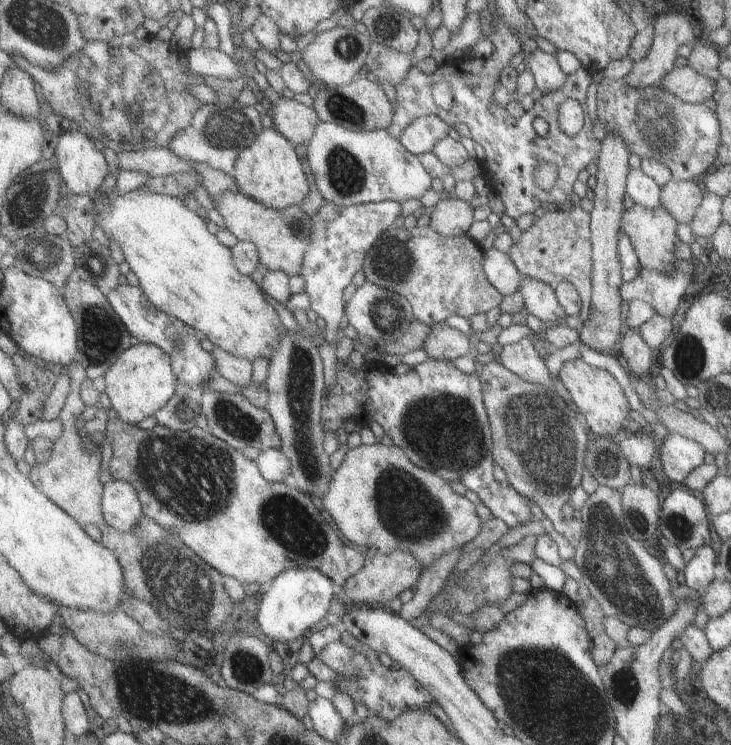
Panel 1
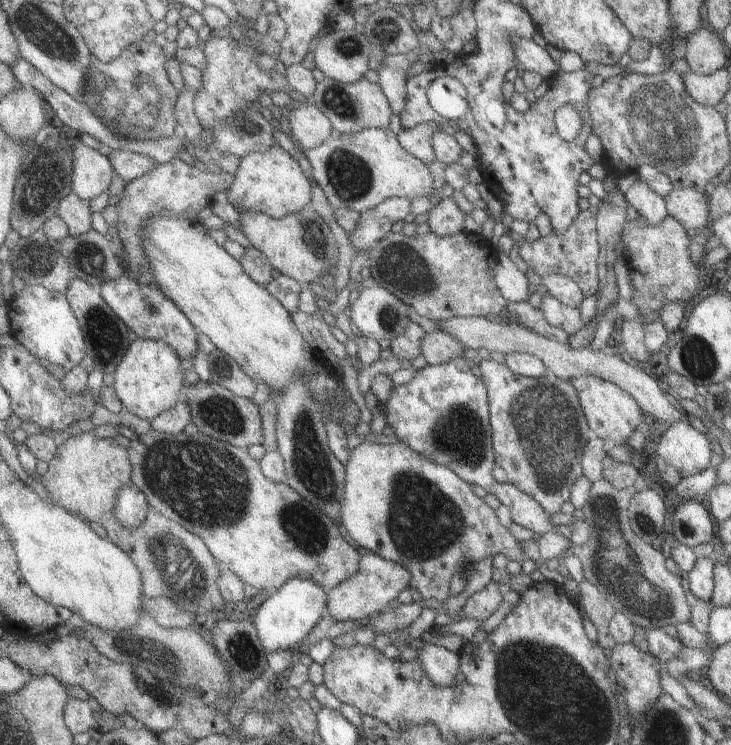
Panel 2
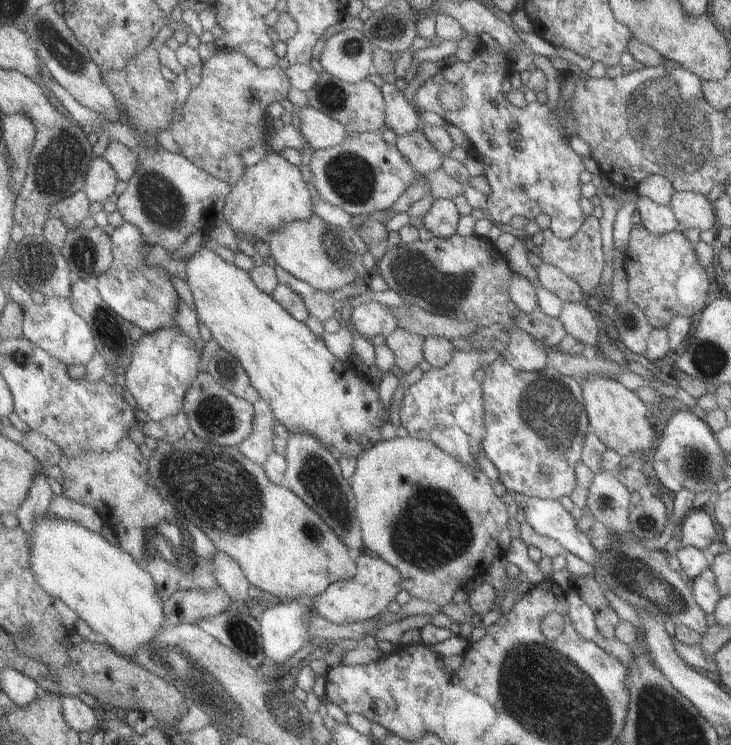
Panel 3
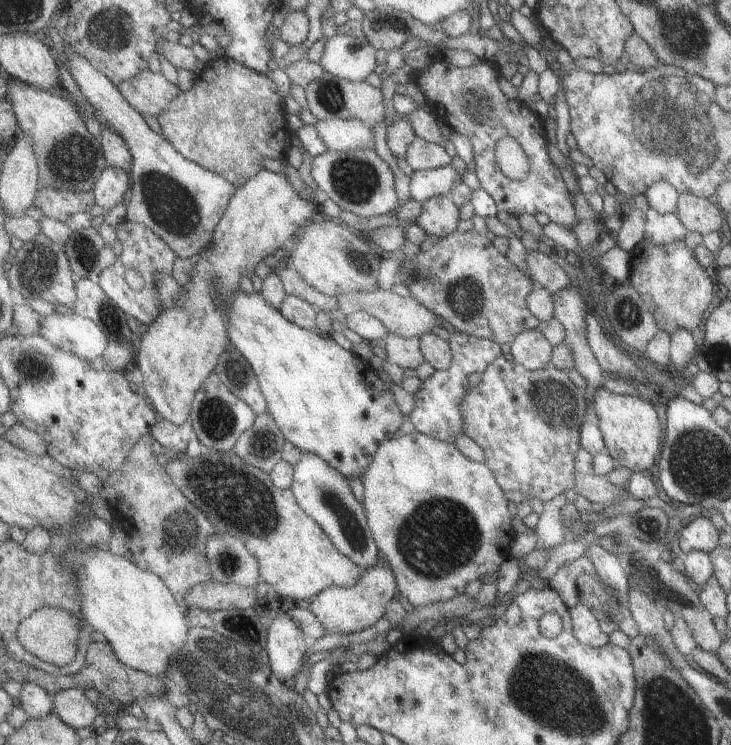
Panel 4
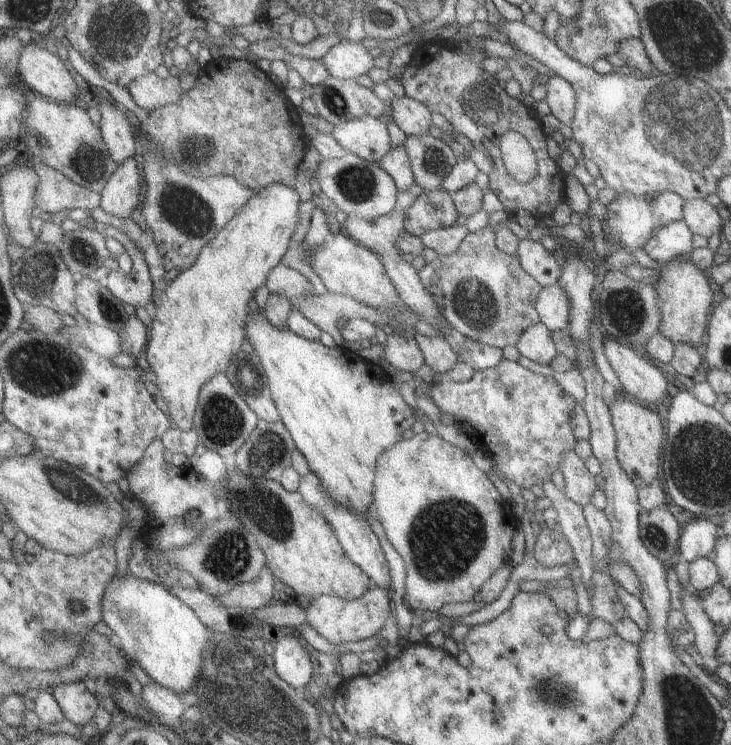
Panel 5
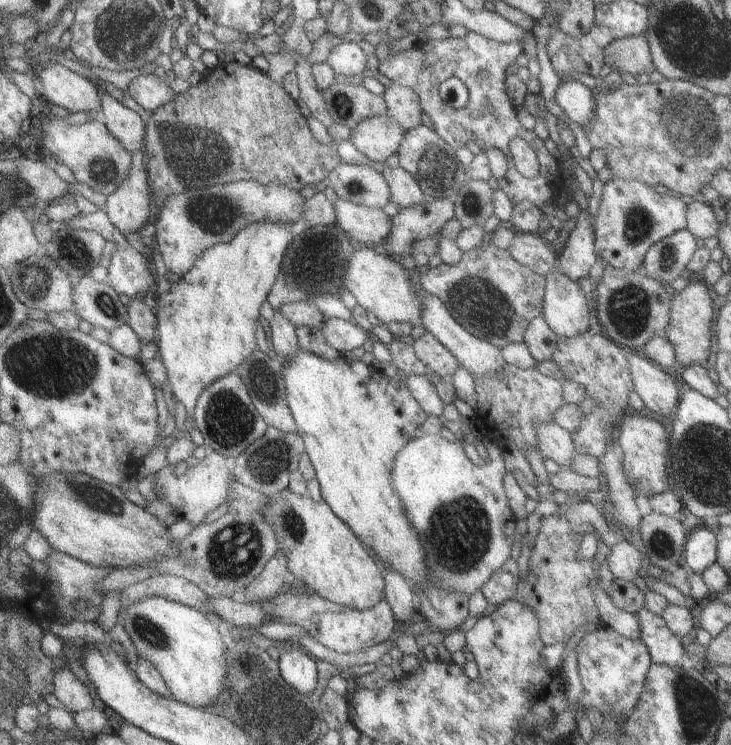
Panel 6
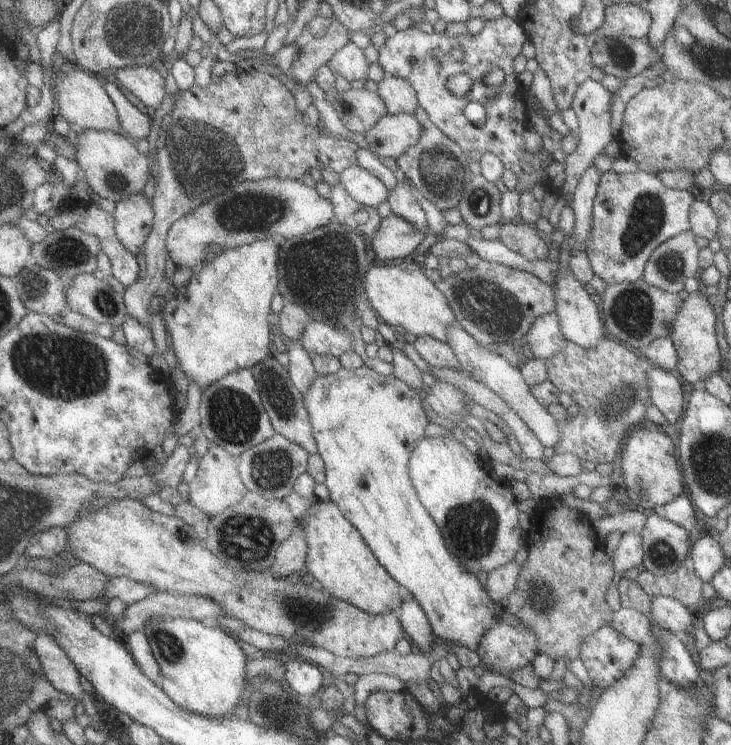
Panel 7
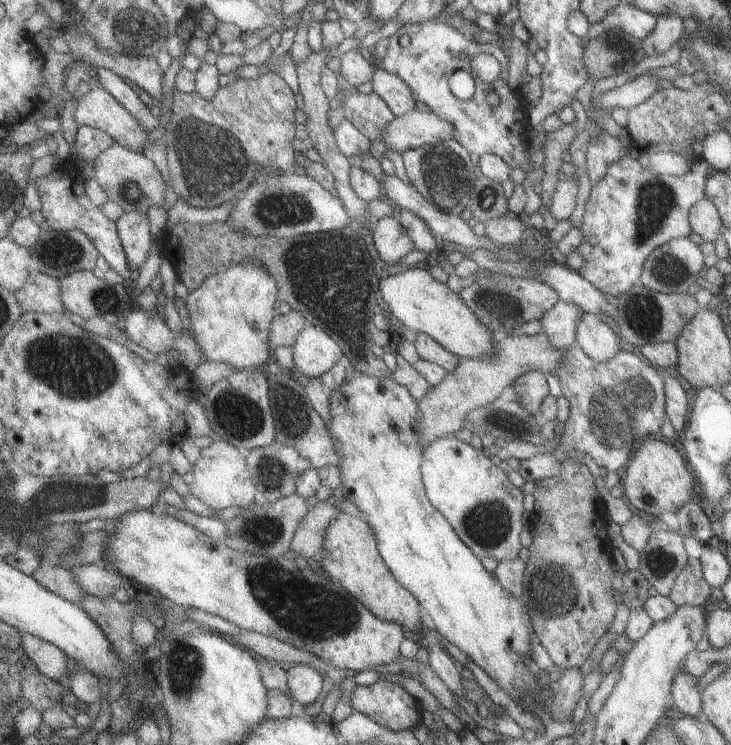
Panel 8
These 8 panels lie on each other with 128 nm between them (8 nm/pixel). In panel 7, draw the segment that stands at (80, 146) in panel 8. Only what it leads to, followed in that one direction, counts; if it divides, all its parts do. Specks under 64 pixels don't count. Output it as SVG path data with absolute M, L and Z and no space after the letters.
M87 199L87 204L82 204L82 206L75 206L75 208L65 208L64 210L59 210L53 218L50 218L49 223L53 226L55 231L64 231L68 228L81 229L83 232L88 232L97 236L101 240L102 252L106 254L110 263L111 269L109 274L111 274L116 280L121 282L125 288L133 286L137 280L139 280L139 260L133 252L129 252L123 242L119 240L116 233L116 218L114 214L110 212L105 212L102 208L99 208L97 204L93 203L90 199Z

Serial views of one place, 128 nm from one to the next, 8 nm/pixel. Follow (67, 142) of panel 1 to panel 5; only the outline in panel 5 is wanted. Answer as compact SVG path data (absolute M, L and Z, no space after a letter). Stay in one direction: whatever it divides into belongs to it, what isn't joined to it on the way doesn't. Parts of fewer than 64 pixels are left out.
M138 157L125 160L117 172L105 184L101 194L101 208L111 216L129 218L133 210L143 204L144 193L141 193L142 168Z

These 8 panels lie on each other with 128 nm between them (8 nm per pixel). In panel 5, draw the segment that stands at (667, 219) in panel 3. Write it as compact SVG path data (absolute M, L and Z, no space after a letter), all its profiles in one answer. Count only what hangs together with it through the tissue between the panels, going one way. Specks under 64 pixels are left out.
M682 220L671 221L665 226L653 228L649 240L642 246L651 260L665 264L675 256L691 252L692 232Z

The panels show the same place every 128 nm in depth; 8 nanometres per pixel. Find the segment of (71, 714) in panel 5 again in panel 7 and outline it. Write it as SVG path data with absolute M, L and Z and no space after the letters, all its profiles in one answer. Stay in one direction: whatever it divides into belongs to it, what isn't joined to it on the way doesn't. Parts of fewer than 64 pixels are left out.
M38 634L35 638L35 650L51 684L55 684L55 688L59 688L65 695L73 696L81 702L85 696L85 690L81 686L83 676L65 650L59 646L55 636Z

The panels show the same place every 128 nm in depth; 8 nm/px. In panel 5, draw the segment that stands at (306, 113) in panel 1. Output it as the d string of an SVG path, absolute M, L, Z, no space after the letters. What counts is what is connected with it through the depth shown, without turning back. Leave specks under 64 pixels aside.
M373 116L334 125L332 135L349 153L355 153L371 162L379 163L393 150L387 122Z

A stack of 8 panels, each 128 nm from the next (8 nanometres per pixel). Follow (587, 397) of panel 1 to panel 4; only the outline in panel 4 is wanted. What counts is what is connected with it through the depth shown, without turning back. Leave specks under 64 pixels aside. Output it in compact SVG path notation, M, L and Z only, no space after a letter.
M605 387L597 388L589 402L594 413L593 421L604 442L605 452L613 458L616 466L623 466L629 472L652 473L659 452L661 430L651 404L632 395L611 393Z

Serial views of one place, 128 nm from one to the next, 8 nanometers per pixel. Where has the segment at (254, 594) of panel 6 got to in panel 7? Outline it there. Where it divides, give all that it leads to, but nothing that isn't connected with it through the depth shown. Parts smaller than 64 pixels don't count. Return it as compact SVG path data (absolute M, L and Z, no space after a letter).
M301 526L295 527L293 534L279 546L277 558L271 567L275 578L285 578L293 572L303 572L309 556L309 546L305 540L305 532Z

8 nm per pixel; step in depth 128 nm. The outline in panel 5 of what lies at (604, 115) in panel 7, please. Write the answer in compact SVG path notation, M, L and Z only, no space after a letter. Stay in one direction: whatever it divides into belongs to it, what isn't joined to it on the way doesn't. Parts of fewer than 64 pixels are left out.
M558 76L548 78L545 86L545 102L549 112L557 118L557 122L569 125L575 110L575 92L565 80Z

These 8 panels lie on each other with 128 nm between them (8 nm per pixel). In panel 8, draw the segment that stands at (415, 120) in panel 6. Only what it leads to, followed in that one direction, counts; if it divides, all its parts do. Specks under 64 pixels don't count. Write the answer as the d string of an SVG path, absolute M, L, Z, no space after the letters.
M379 67L372 80L373 92L386 100L396 116L407 114L415 108L411 87L405 80Z

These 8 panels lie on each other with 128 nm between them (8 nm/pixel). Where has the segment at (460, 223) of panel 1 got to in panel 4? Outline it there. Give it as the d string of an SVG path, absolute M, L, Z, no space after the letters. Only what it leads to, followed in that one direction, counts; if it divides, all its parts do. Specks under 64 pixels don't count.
M435 195L420 204L420 211L414 218L417 224L428 236L444 237L450 235L458 226L458 205L448 195Z

